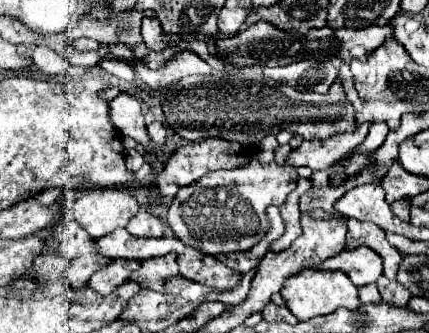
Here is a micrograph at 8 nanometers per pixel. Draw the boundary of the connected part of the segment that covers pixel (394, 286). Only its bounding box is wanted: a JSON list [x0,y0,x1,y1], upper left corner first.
[377,275,411,307]

